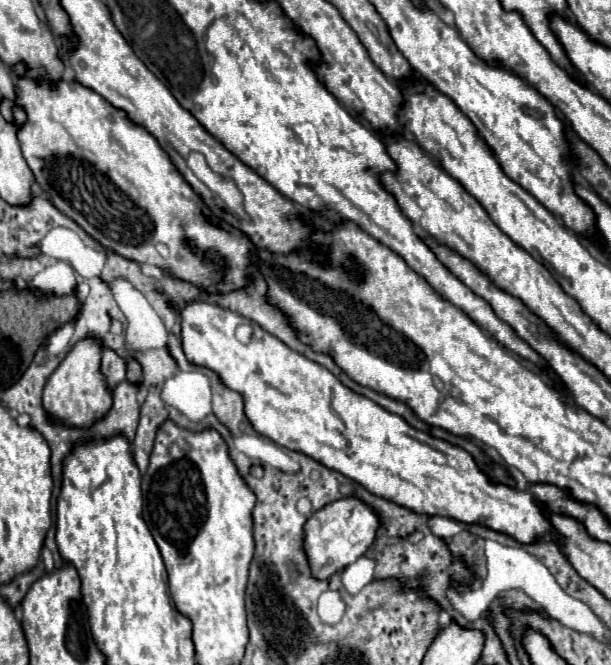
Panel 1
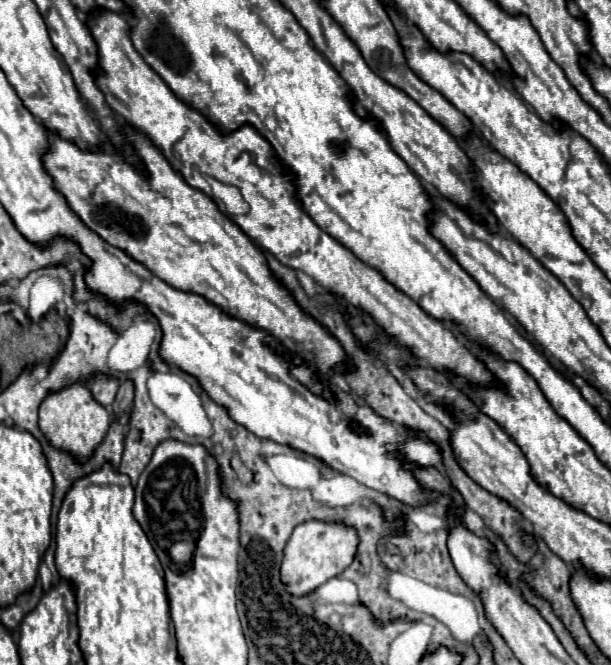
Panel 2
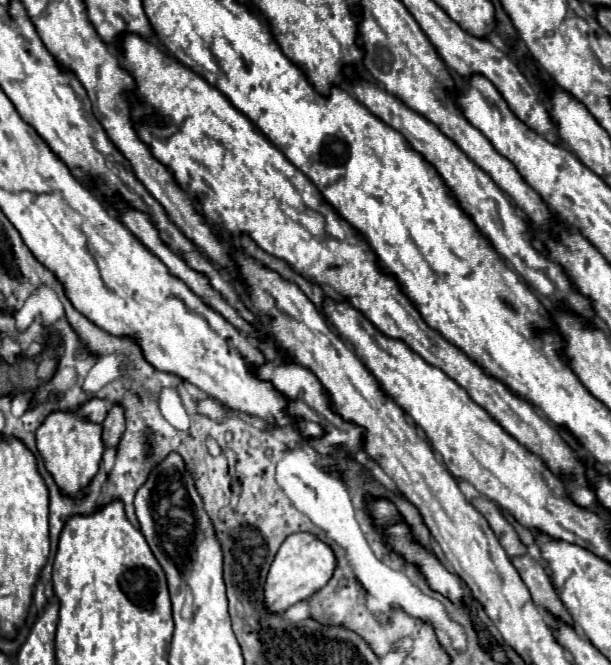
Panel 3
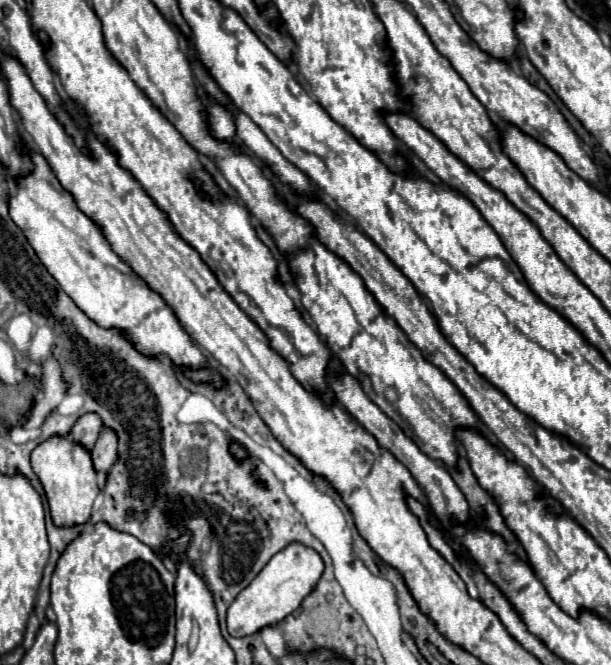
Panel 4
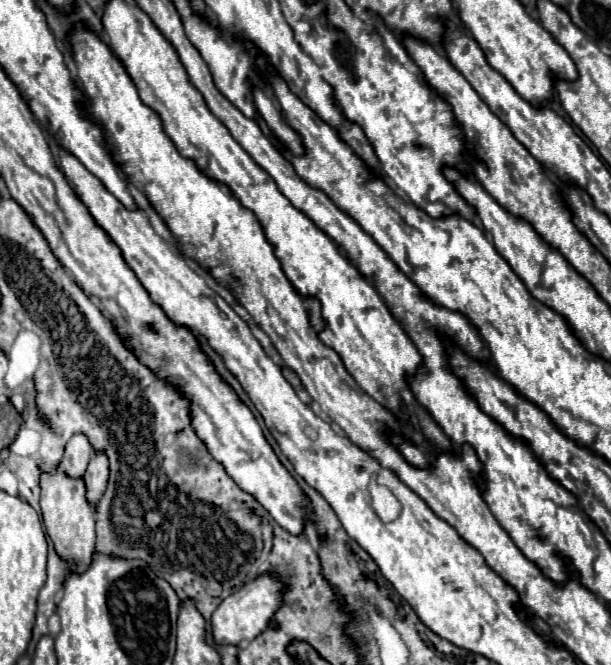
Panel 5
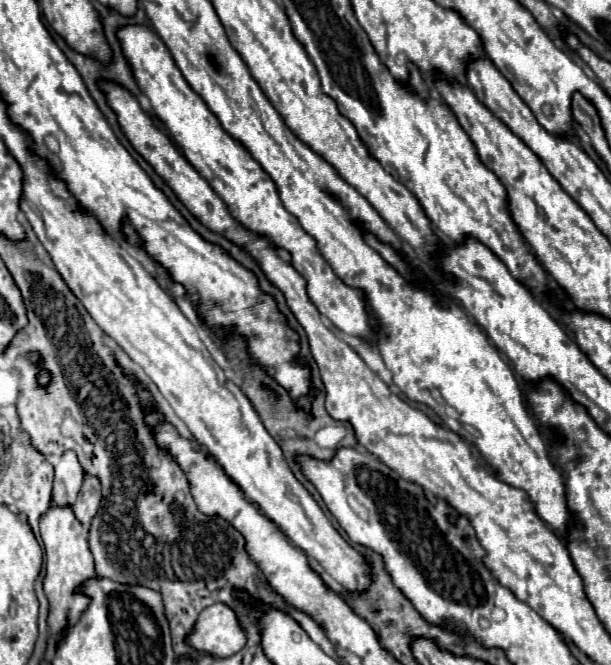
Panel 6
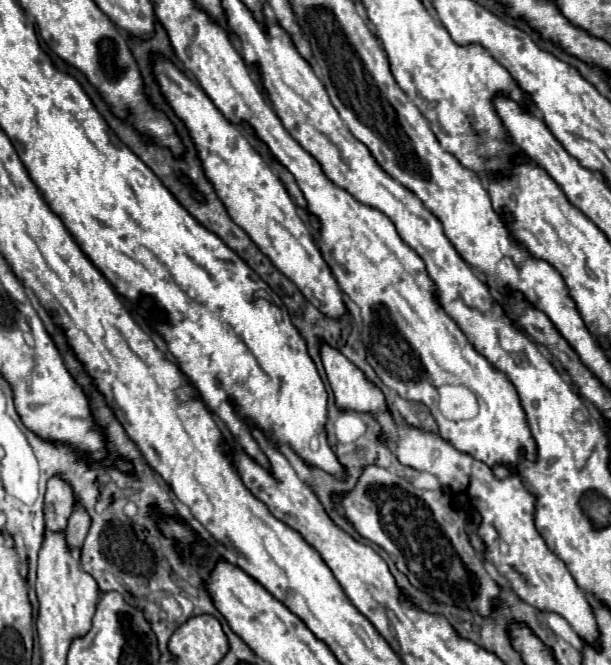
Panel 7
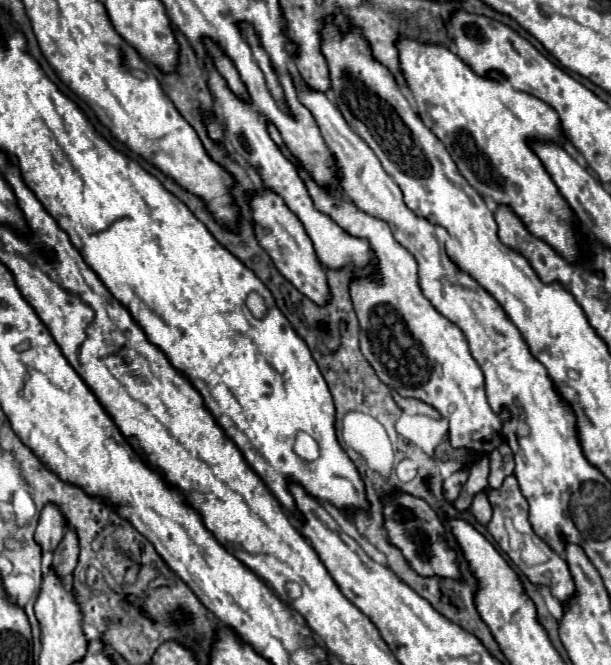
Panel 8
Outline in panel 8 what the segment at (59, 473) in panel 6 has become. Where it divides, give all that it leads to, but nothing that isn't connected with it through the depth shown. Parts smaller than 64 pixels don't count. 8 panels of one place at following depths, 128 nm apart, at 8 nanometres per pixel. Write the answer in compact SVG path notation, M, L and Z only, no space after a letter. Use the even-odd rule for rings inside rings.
M48 504L48 506L40 512L38 528L36 528L36 532L34 532L36 544L42 548L42 552L52 552L52 550L56 550L56 546L60 544L64 532L66 532L66 522L64 522L58 506Z

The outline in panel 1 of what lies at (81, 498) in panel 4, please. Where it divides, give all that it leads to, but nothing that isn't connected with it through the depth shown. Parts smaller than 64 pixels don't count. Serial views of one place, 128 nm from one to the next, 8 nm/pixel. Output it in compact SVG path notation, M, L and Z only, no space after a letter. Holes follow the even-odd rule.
M86 338L78 342L72 352L60 362L56 372L48 378L44 386L42 404L52 420L60 420L60 424L68 424L68 428L90 428L94 422L102 420L112 408L112 394L108 392L106 378L100 372L102 346L94 338Z

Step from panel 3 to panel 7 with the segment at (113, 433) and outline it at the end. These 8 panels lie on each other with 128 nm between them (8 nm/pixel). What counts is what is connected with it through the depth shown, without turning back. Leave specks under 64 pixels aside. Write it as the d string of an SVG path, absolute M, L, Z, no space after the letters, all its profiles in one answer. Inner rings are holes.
M74 508L72 516L68 520L68 526L64 530L64 534L68 536L68 548L72 548L72 552L82 548L82 542L88 534L88 528L90 528L90 516L86 514L86 510Z

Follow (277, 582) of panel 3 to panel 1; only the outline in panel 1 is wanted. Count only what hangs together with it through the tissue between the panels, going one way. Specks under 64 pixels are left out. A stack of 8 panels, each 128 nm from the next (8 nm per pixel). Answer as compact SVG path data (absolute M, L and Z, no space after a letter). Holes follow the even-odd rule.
M342 498L314 512L304 524L304 552L308 556L312 576L326 580L334 572L340 572L348 564L356 562L372 546L376 528L378 516L358 498Z

